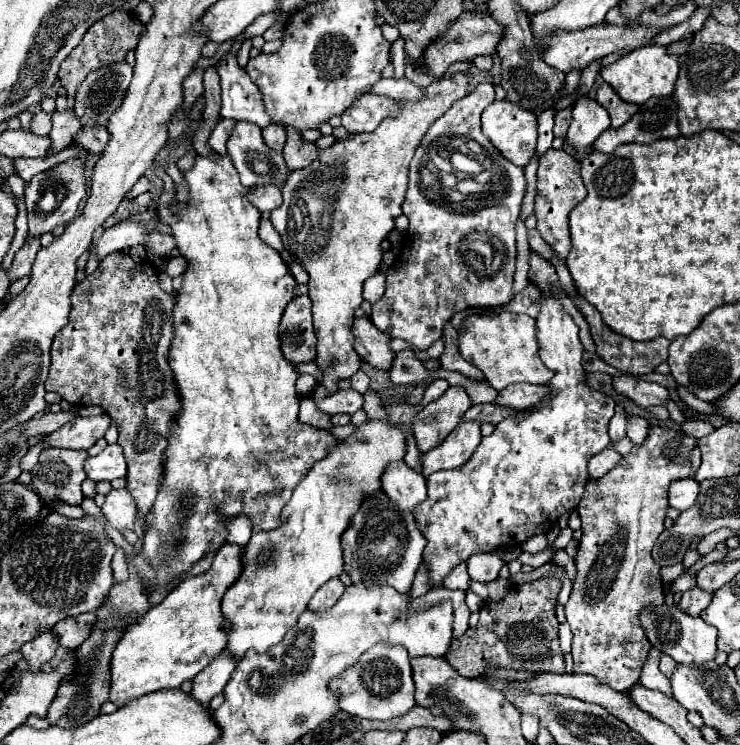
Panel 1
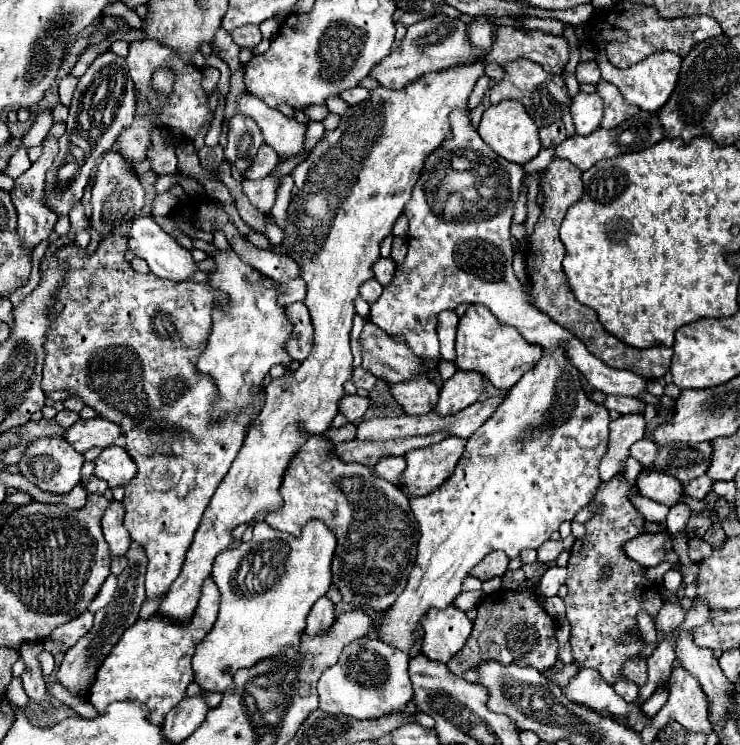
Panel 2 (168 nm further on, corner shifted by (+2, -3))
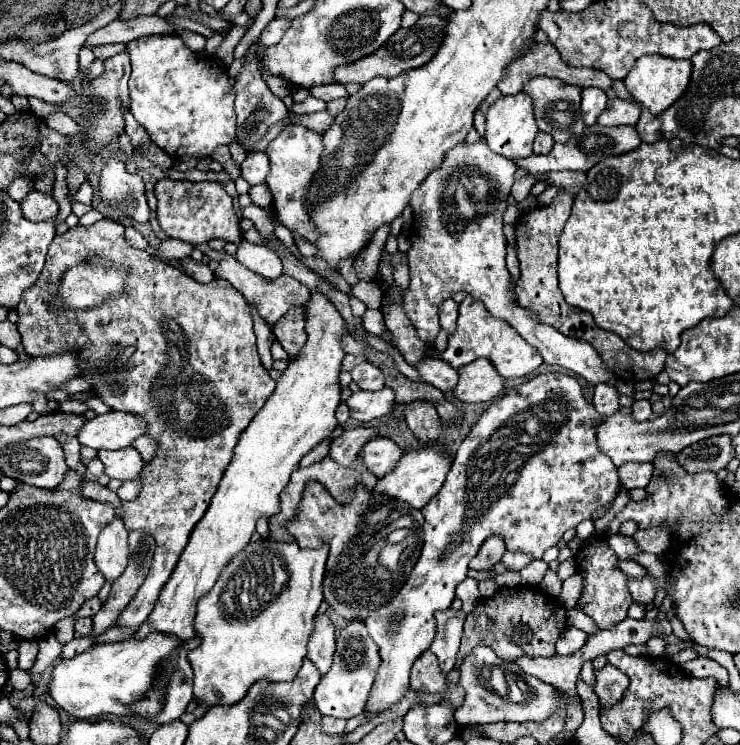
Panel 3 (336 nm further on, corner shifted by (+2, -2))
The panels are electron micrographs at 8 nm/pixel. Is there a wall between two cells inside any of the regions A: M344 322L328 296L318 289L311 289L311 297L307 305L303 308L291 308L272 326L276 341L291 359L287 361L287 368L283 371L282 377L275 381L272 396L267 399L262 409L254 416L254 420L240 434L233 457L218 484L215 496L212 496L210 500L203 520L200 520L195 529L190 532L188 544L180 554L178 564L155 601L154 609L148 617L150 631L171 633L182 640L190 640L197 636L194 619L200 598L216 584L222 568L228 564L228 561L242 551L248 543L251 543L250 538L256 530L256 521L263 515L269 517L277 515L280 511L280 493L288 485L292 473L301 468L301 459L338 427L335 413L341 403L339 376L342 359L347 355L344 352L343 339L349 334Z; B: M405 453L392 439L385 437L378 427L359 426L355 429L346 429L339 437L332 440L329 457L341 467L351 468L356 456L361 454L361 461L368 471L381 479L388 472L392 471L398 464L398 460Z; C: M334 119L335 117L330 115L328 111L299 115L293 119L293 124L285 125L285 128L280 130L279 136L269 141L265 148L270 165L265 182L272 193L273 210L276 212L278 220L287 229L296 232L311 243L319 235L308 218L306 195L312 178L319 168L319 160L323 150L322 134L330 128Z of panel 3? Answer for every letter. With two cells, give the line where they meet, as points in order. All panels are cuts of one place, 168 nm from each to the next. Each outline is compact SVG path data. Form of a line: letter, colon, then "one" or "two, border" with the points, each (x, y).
A: two, border (303, 307), (304, 327), (307, 336), (297, 355), (291, 358)
B: two, border (384, 436), (373, 437), (360, 450), (361, 453)
C: two, border (293, 124), (301, 124), (321, 134)

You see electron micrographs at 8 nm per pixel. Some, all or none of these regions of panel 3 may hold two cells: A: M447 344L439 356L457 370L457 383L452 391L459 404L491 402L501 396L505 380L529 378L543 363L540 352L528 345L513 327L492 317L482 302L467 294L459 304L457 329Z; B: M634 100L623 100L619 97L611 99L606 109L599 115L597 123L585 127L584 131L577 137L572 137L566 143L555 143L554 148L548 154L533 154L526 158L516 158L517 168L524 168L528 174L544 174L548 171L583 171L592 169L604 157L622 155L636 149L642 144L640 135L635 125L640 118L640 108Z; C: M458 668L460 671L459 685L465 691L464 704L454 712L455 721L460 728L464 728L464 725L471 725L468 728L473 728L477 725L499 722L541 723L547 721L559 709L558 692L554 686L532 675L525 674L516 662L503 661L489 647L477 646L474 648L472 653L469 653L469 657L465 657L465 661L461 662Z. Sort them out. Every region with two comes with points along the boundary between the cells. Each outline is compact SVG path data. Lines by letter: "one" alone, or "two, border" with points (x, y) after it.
A: two, border (457, 370), (464, 364), (482, 357), (491, 362), (496, 372), (504, 380)
B: two, border (597, 123), (604, 126), (627, 124), (634, 126)
C: one

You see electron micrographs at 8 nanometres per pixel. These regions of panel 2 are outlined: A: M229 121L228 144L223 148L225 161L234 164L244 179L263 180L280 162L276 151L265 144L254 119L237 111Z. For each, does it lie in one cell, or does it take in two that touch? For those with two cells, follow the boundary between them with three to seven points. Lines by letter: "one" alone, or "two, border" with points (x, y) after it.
A: two, border (264, 142), (257, 149), (244, 172)

